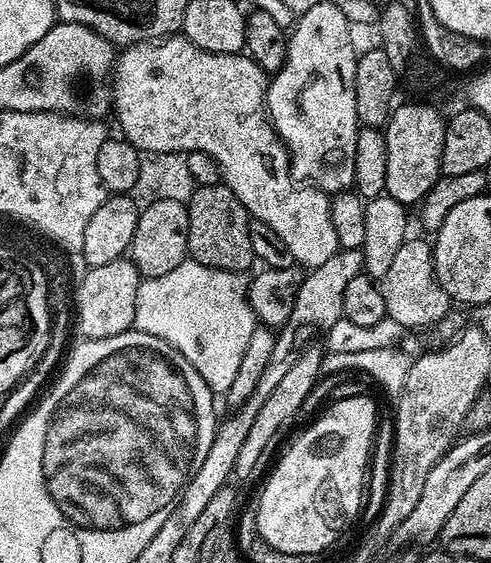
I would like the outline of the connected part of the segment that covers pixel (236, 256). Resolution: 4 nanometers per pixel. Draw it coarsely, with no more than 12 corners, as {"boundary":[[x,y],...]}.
{"boundary":[[220,182],[186,203],[190,259],[256,263],[245,206]]}

